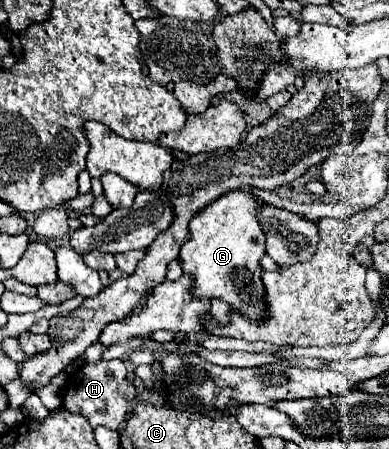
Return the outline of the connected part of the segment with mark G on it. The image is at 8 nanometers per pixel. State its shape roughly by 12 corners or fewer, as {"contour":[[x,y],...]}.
{"contour":[[229,191],[189,221],[195,299],[267,317],[257,199]]}

